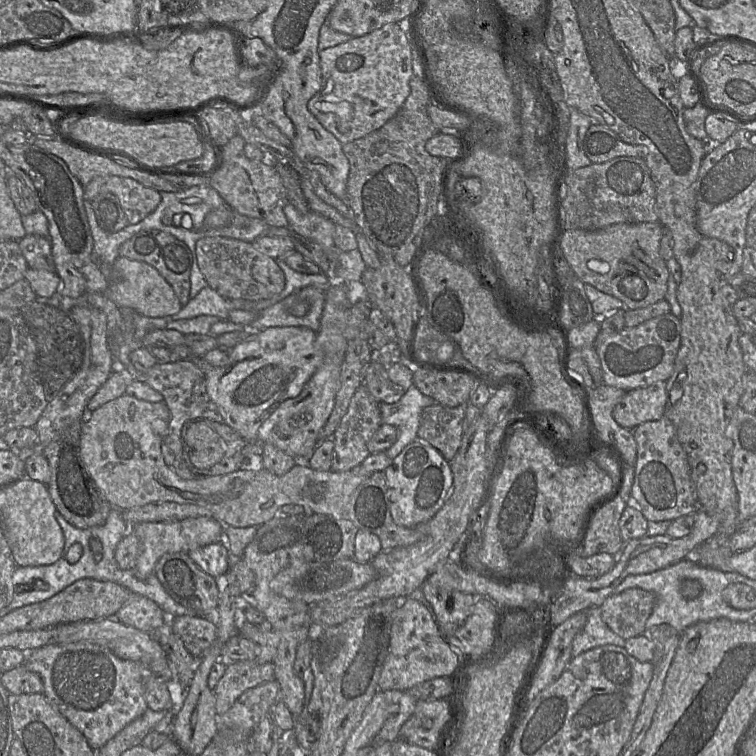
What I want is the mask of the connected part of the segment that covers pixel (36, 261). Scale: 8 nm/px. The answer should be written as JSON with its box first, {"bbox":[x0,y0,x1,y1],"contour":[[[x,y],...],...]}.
{"bbox":[18,234,56,272],"contour":[[[26,234],[18,243],[28,267],[56,272],[51,242],[48,237]]]}

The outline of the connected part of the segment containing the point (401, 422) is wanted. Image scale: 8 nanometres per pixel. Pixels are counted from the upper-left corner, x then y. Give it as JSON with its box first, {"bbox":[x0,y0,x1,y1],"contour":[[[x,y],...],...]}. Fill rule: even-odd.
{"bbox":[379,384,438,460],"contour":[[[412,384],[398,402],[388,404],[379,402],[382,424],[390,424],[397,428],[398,437],[394,444],[384,451],[392,460],[405,446],[415,441],[420,426],[423,409],[438,403],[426,396]]]}

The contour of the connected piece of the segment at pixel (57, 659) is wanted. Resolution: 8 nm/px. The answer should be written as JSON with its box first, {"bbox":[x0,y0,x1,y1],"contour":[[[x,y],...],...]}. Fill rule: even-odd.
{"bbox":[22,641,152,751],"contour":[[[79,641],[52,643],[24,652],[22,665],[40,676],[44,696],[83,734],[94,751],[102,748],[148,708],[144,681],[152,672],[140,662],[117,657],[105,646]]]}

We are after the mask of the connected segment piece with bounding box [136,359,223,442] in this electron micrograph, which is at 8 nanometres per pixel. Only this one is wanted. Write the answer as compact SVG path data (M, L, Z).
M185 359L185 360L180 360L180 361L177 361L177 362L170 362L170 363L158 363L157 362L153 367L148 369L144 374L136 375L136 376L141 376L141 380L143 380L150 387L152 387L153 389L155 389L156 391L158 391L159 393L161 393L163 395L164 402L166 403L166 405L167 405L167 407L170 411L170 421L169 421L170 434L179 437L180 442L182 440L185 440L185 438L183 437L183 434L182 434L182 428L183 428L183 425L187 422L192 422L192 421L195 421L197 419L208 419L208 420L211 420L211 421L214 421L214 422L222 422L223 421L223 418L221 416L221 413L220 413L217 405L211 400L211 398L209 397L209 395L207 393L206 373L204 372L202 367L200 367L193 359Z

